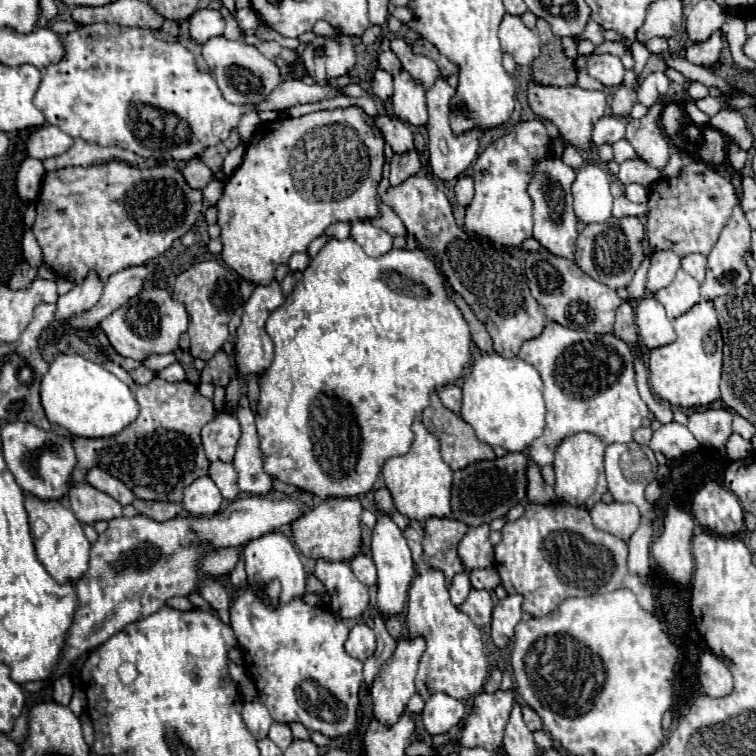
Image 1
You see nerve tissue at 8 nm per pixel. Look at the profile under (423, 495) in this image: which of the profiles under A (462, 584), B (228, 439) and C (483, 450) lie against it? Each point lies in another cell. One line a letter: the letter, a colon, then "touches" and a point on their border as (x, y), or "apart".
A: apart
B: apart
C: touches (439, 443)

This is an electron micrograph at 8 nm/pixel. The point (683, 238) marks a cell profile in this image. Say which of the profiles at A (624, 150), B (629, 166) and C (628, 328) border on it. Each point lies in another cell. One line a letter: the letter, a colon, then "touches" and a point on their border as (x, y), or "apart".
A: apart
B: touches (656, 182)
C: apart

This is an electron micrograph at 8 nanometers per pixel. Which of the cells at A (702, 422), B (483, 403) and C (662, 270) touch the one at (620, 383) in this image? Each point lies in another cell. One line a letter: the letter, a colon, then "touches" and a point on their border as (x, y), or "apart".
A: apart
B: touches (542, 397)
C: apart

